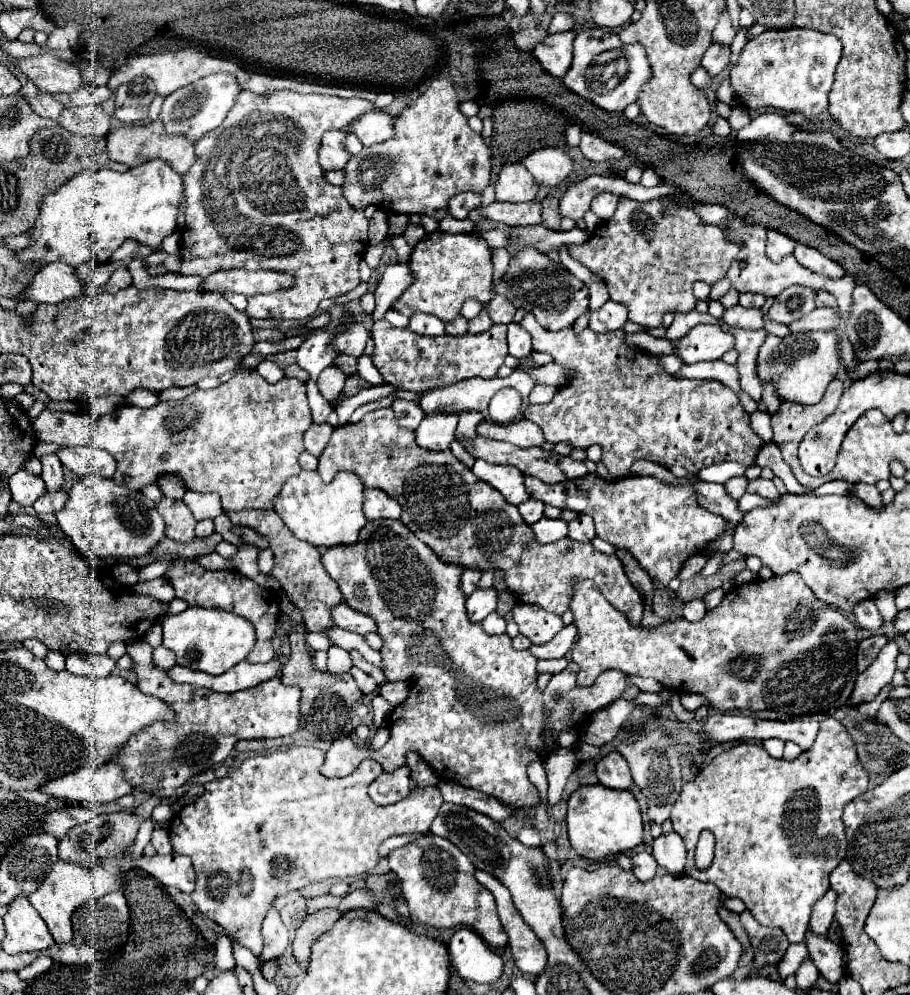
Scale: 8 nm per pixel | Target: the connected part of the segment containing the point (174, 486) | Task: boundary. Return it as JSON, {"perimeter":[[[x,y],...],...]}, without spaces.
{"perimeter":[[[163,475],[157,485],[161,487],[161,491],[165,493],[165,497],[171,497],[171,499],[183,499],[185,495],[185,483],[181,481],[181,477],[177,475]]]}

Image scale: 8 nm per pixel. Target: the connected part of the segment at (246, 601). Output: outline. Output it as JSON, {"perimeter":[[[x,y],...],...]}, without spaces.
{"perimeter":[[[179,559],[171,565],[171,569],[165,573],[165,577],[171,581],[171,585],[177,591],[177,597],[187,601],[189,605],[195,607],[205,607],[205,609],[223,609],[223,611],[233,611],[235,615],[245,617],[247,621],[253,623],[257,631],[257,643],[247,657],[249,663],[269,663],[275,657],[273,649],[273,639],[275,631],[279,625],[279,593],[273,589],[265,589],[257,585],[255,581],[247,579],[241,573],[233,571],[207,571],[201,565],[189,561],[189,559]]]}

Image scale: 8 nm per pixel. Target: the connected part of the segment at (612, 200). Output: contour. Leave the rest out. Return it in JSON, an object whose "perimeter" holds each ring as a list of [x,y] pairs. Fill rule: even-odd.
{"perimeter":[[[609,191],[599,193],[591,203],[591,211],[595,211],[599,219],[607,221],[615,213],[615,207],[621,199],[623,199],[623,195],[615,195],[615,193],[609,193]]]}

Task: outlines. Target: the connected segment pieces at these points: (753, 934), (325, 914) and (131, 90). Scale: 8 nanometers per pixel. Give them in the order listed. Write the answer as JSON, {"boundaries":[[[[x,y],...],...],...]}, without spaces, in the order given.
{"boundaries":[[[[749,911],[741,913],[741,925],[747,931],[751,945],[755,949],[755,961],[743,969],[737,969],[733,973],[737,979],[749,975],[753,969],[763,967],[767,963],[777,963],[785,955],[785,949],[789,947],[789,941],[781,929],[759,925]]],[[[319,909],[308,915],[301,927],[297,929],[291,949],[301,967],[309,966],[313,941],[317,941],[317,937],[321,937],[321,933],[327,933],[339,917],[341,917],[341,913],[337,909]]],[[[135,77],[117,89],[115,117],[123,123],[137,123],[147,119],[149,103],[155,97],[155,85],[147,77]]]]}

